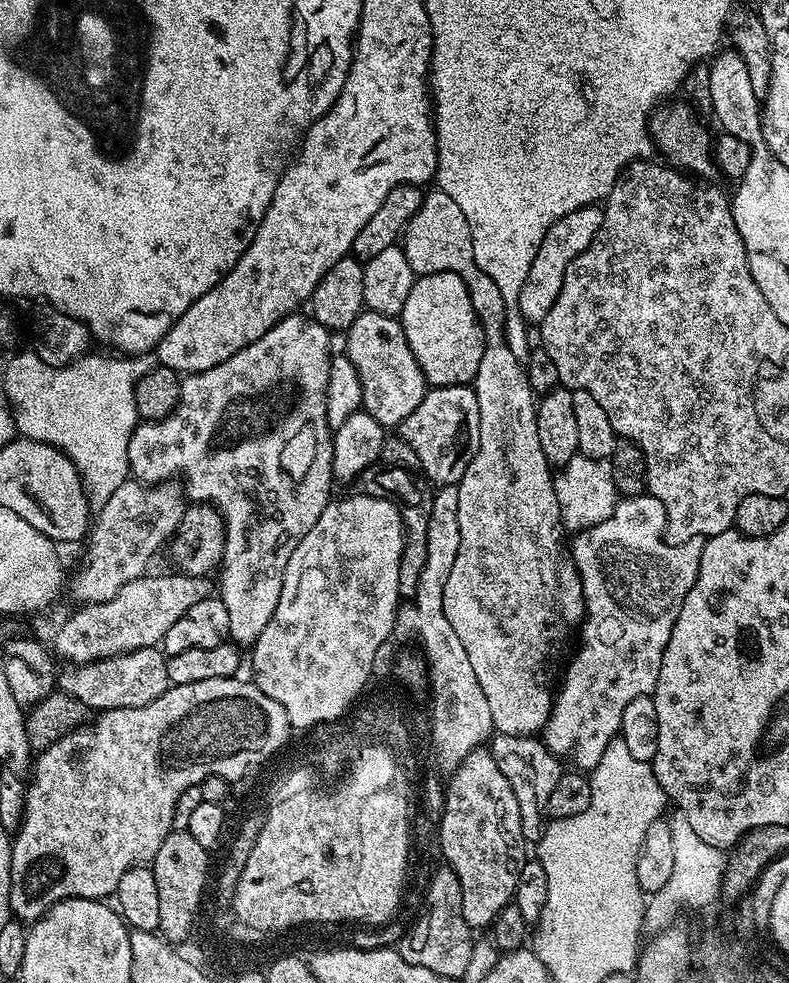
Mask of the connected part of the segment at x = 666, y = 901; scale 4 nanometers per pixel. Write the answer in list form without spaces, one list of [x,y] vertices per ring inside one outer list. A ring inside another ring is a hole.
[[[683,814],[671,817],[670,823],[672,825],[670,834],[674,841],[674,870],[670,873],[670,882],[666,882],[662,890],[653,892],[647,897],[643,931],[648,934],[663,932],[669,927],[675,921],[672,919],[675,918],[679,908],[696,908],[699,904],[708,908],[711,904],[721,903],[720,891],[726,870],[725,849],[710,846],[710,842],[698,838],[698,834],[690,826],[689,819]]]

